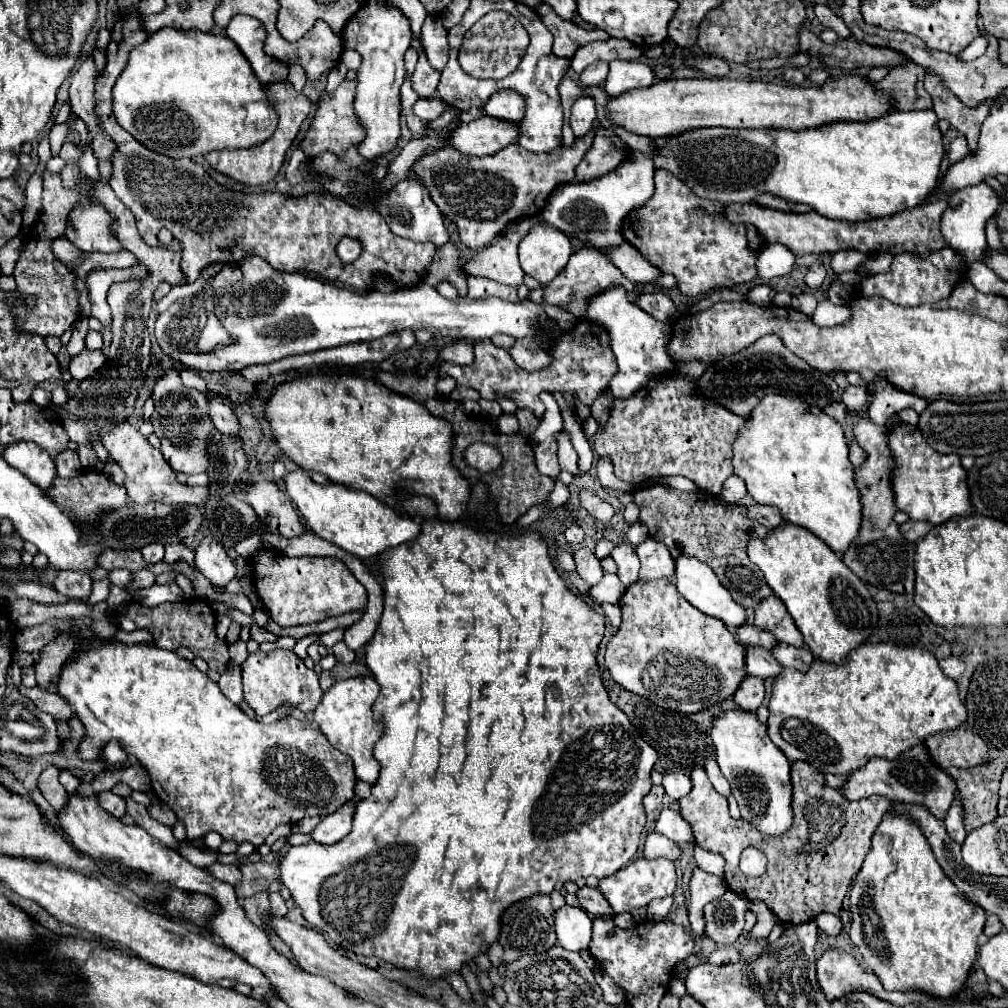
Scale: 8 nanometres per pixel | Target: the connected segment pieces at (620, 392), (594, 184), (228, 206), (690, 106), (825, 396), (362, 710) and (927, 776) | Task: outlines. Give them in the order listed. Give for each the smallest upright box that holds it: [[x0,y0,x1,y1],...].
[[586,286,676,398],[542,154,654,252],[96,14,436,290],[606,74,890,138],[698,336,840,418],[312,676,384,784],[838,744,956,818]]

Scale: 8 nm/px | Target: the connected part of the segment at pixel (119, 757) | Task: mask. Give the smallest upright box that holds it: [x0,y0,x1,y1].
[102,742,128,766]

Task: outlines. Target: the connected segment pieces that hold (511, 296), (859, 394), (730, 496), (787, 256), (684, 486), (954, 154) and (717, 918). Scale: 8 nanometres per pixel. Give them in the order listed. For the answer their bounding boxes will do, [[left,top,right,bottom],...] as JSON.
[[468,278,520,302],[842,386,868,412],[720,476,746,504],[758,244,796,280],[660,476,698,492],[950,136,968,164],[704,890,748,944]]

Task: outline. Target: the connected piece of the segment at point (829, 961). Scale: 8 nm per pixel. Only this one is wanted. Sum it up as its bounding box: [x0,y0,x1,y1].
[816,950,932,1006]

